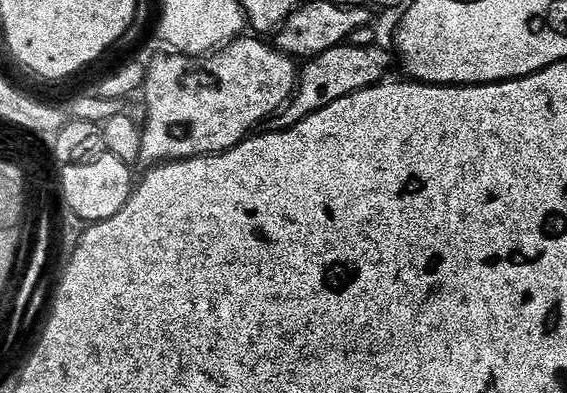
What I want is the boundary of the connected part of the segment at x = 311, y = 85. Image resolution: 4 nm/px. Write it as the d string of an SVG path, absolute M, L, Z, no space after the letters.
M341 43L334 49L326 49L326 53L315 56L311 61L303 64L298 75L296 91L288 100L283 111L275 116L274 123L277 128L287 129L298 125L306 117L310 117L318 109L326 109L326 105L334 105L342 97L350 93L358 93L367 87L375 87L385 82L388 66L394 63L393 56L382 49L383 46L359 47Z

